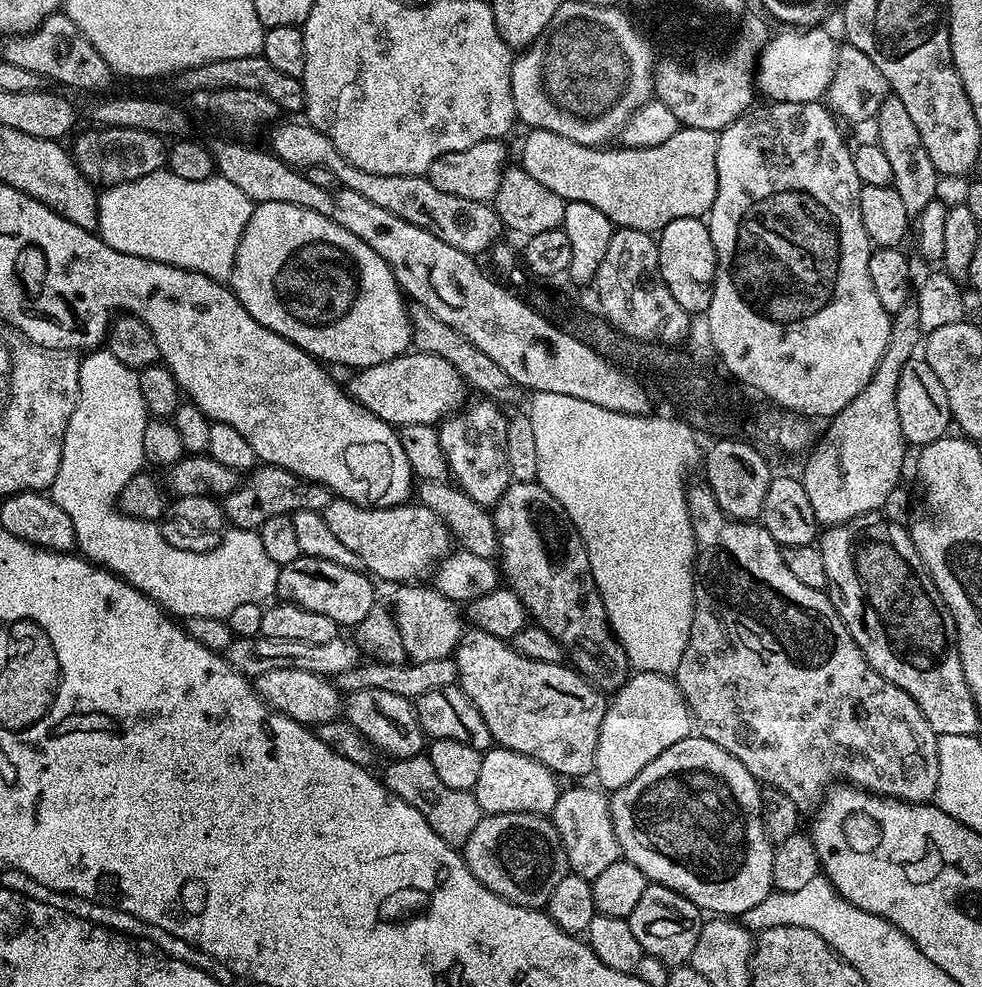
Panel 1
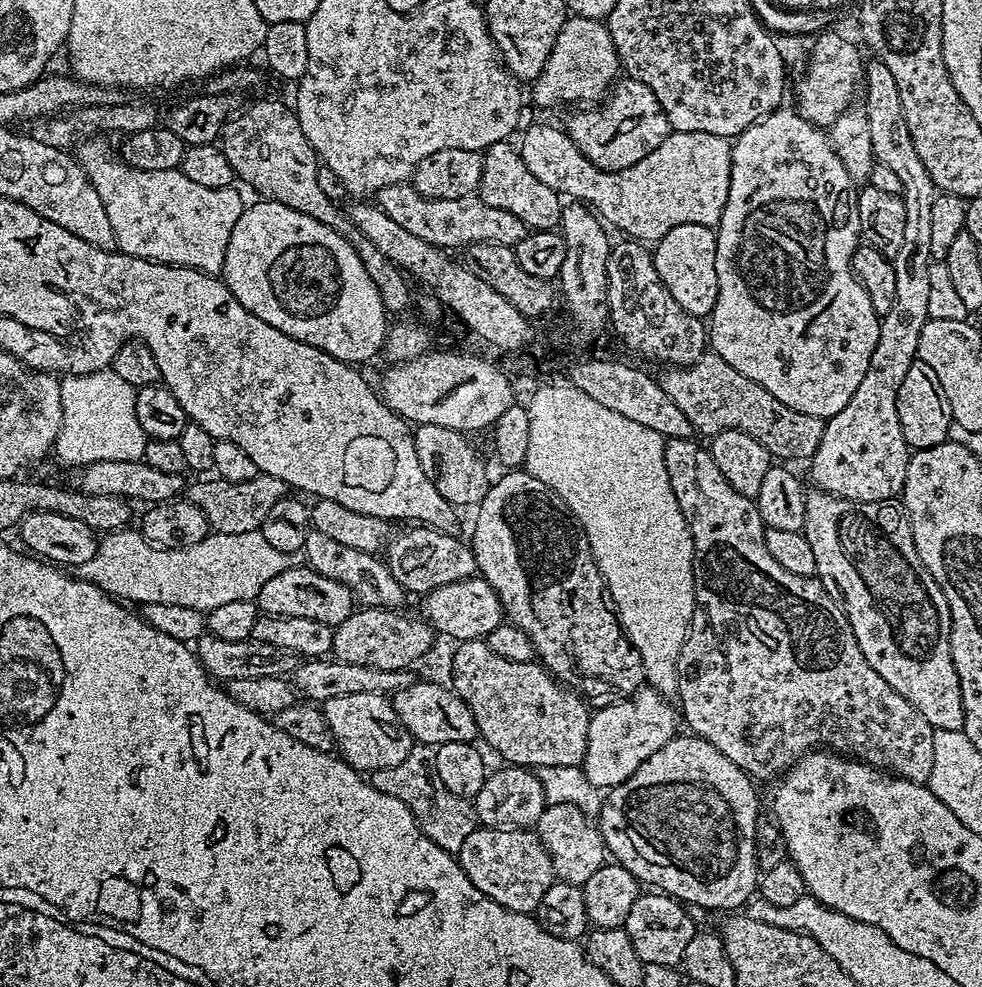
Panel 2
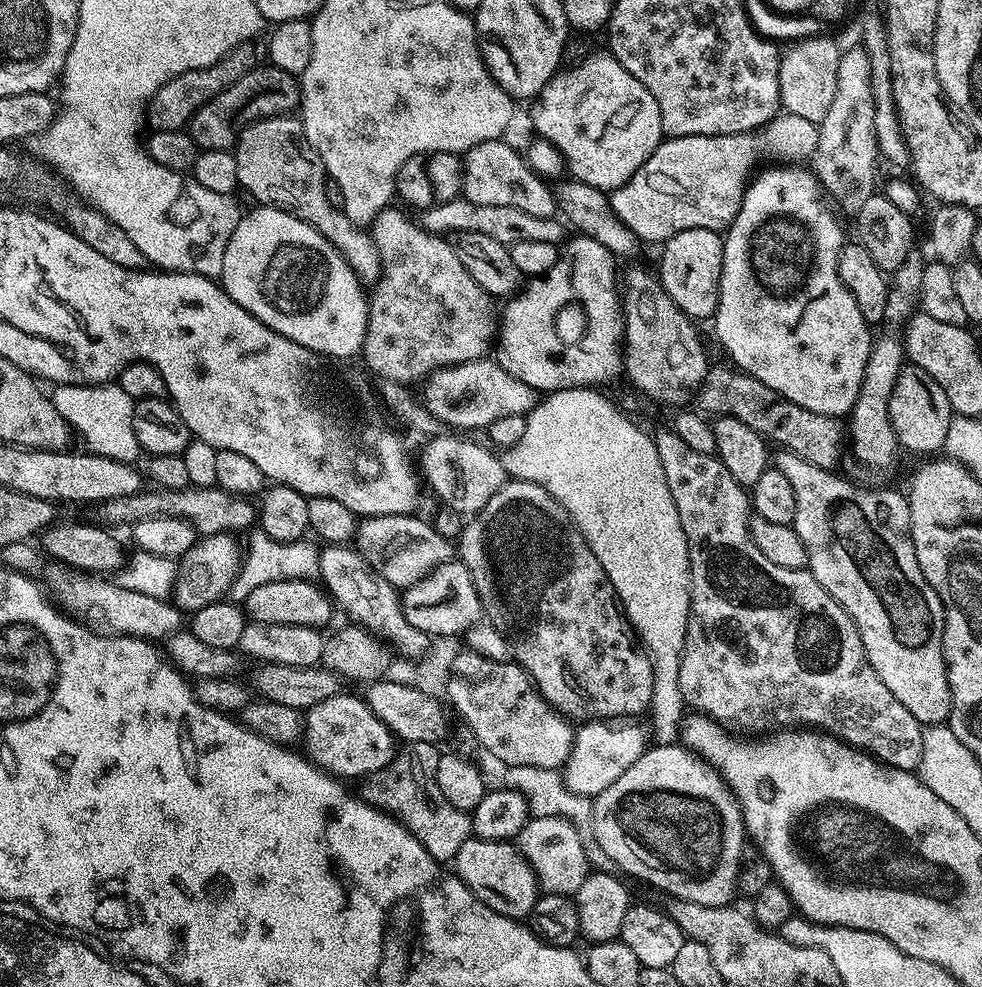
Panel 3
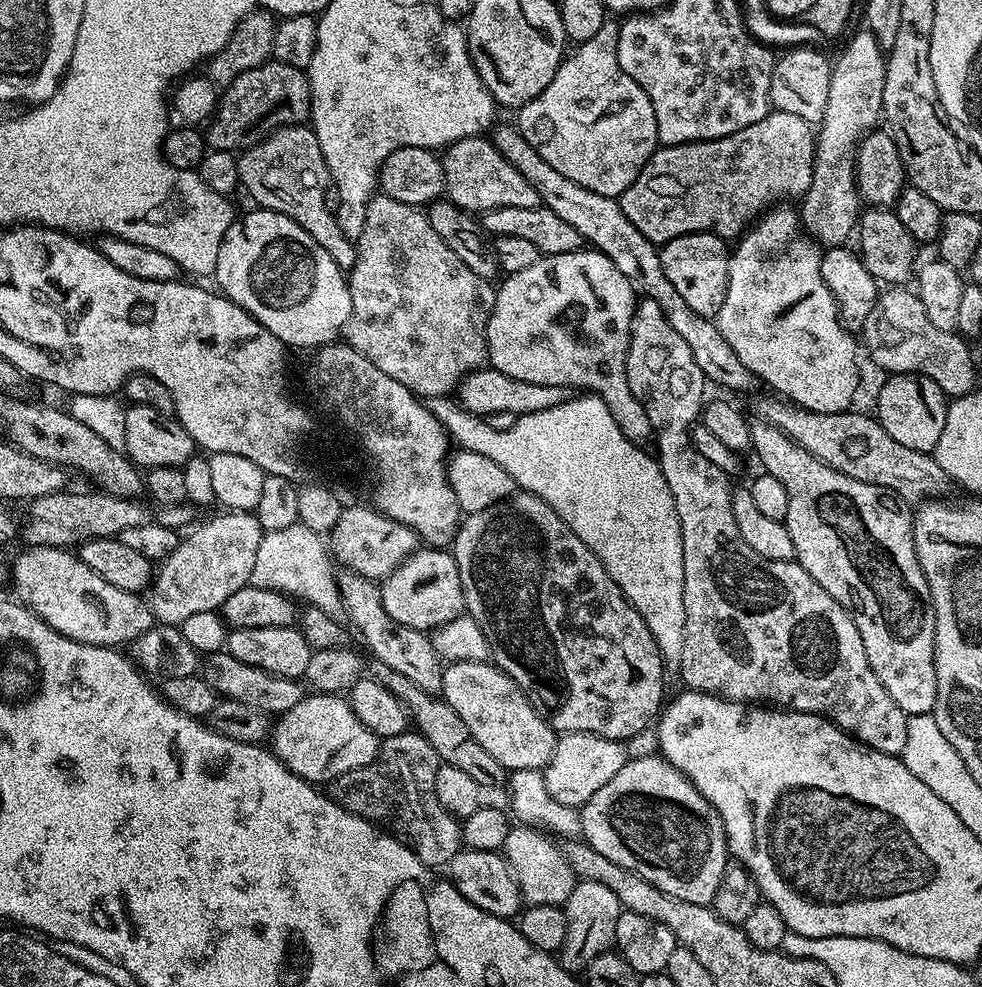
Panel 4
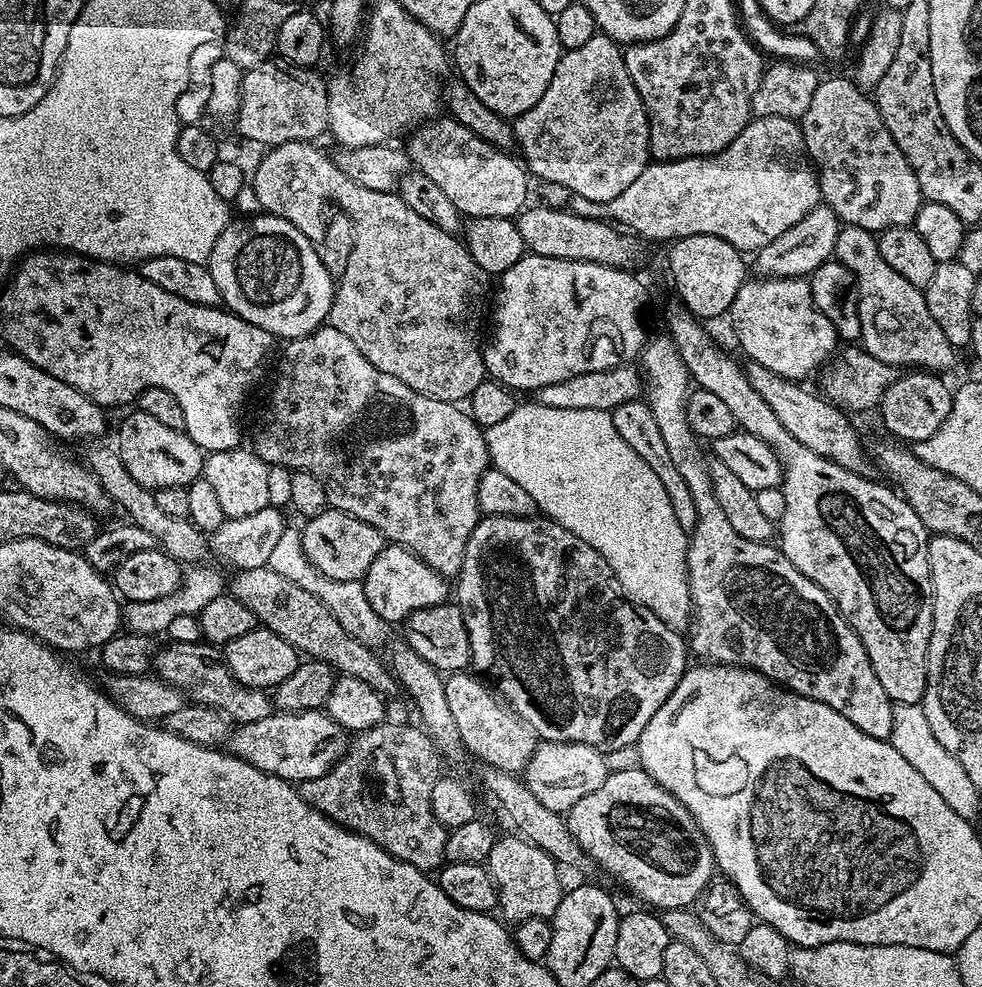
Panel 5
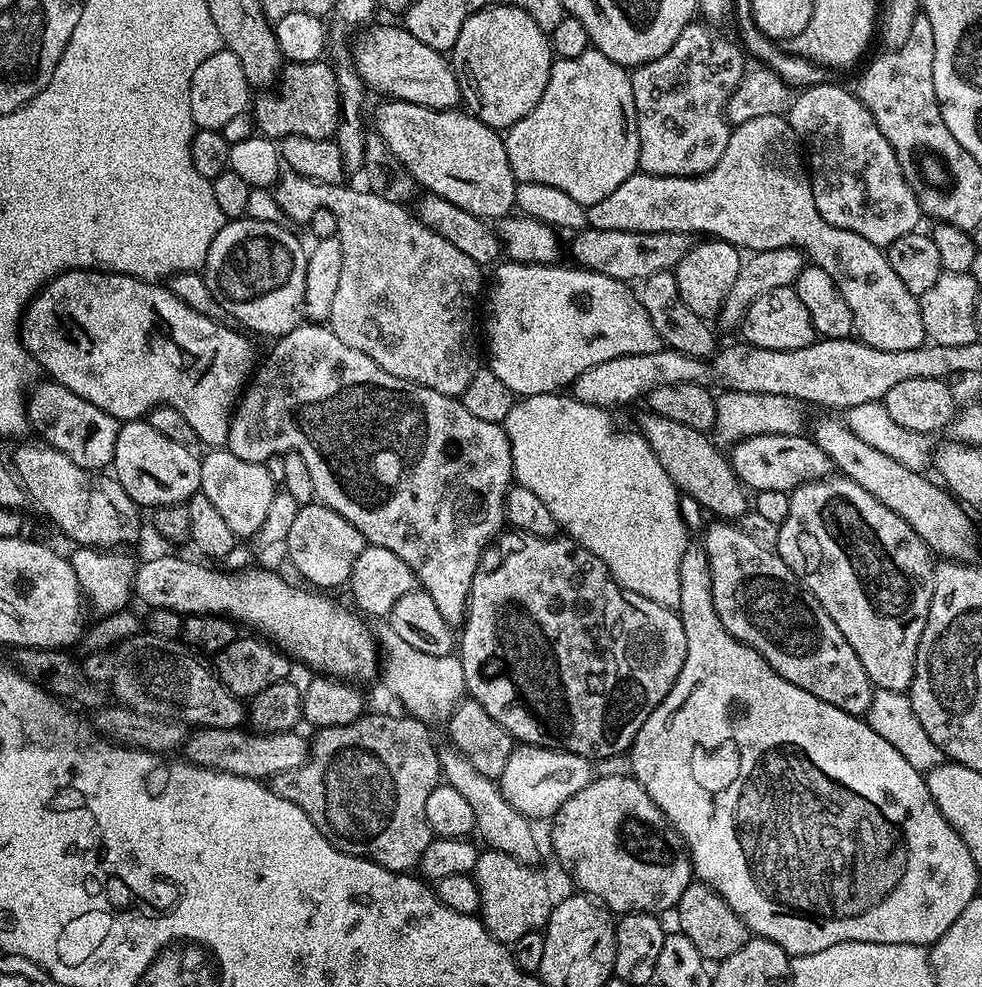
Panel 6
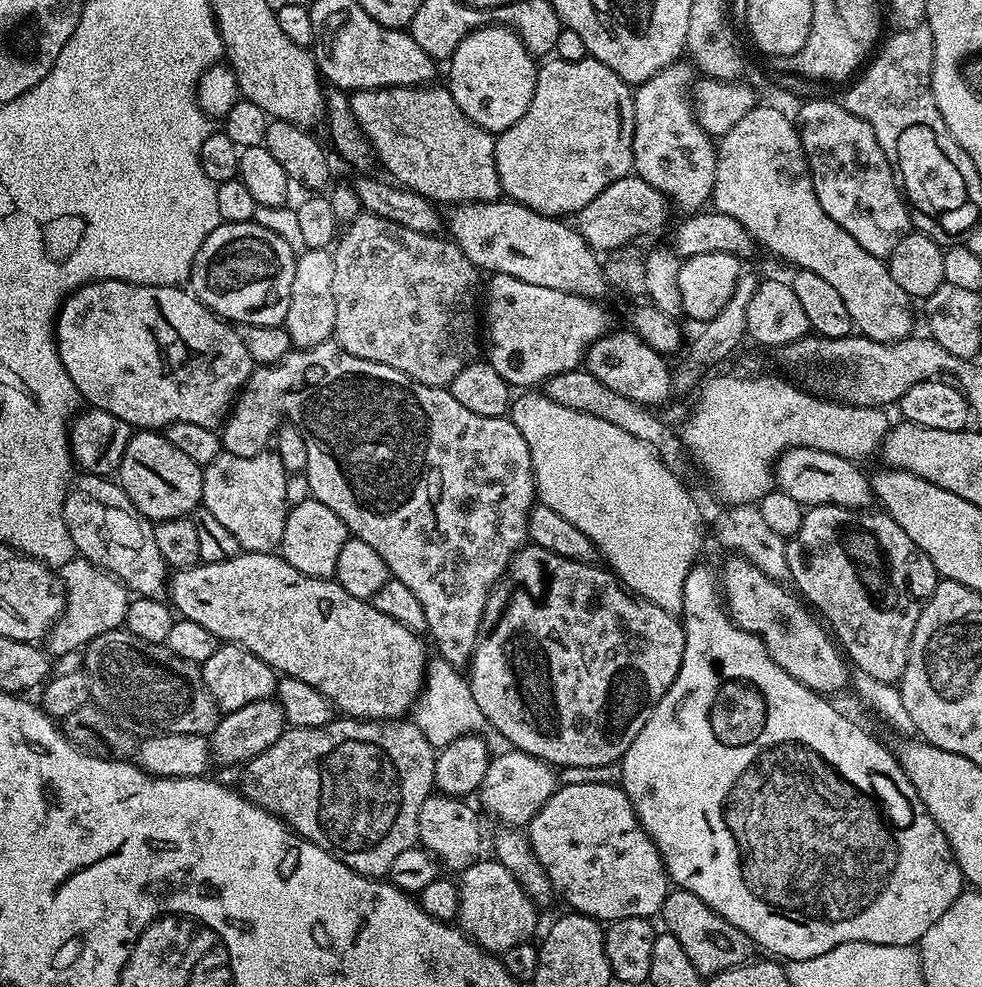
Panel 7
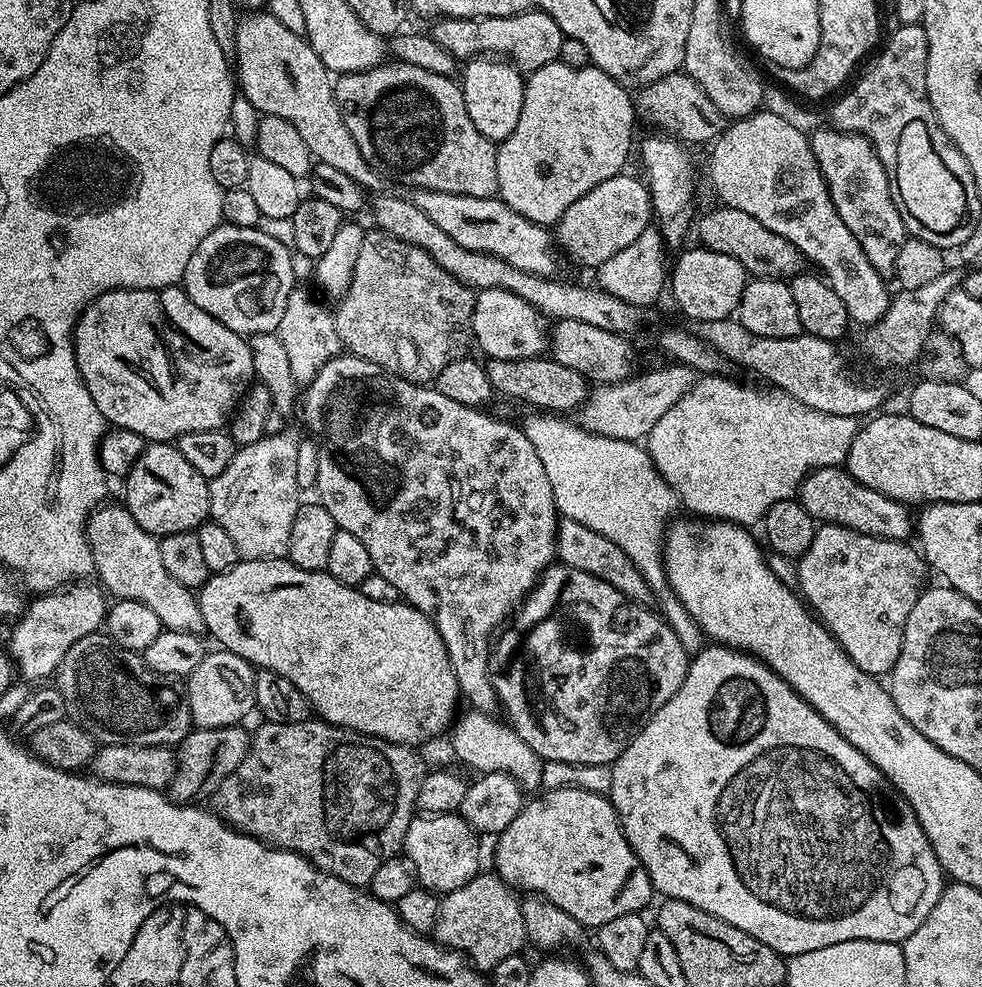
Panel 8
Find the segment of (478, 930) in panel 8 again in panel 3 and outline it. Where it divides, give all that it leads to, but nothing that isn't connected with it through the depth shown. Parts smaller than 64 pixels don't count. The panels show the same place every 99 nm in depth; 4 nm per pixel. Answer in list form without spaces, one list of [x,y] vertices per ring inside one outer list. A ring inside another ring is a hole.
[[[532,816],[518,837],[518,847],[536,875],[541,893],[575,897],[576,891],[586,882],[590,869],[578,831],[566,817]]]

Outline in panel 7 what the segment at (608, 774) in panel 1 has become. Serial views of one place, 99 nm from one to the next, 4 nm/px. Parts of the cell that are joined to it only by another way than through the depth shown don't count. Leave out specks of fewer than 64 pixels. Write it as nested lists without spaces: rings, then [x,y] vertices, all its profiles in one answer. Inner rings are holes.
[[[507,750],[501,756],[493,755],[488,762],[486,778],[482,778],[478,789],[479,807],[497,816],[504,826],[526,826],[542,810],[542,806],[556,793],[557,773],[543,760],[534,758],[525,752]]]

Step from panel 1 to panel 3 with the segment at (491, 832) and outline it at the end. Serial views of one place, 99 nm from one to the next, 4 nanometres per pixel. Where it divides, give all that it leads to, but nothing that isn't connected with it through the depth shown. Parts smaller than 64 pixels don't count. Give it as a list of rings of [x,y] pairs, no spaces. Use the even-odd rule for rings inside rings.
[[[469,838],[462,842],[454,861],[454,874],[472,891],[478,902],[511,920],[523,921],[531,917],[534,902],[541,895],[530,862],[515,843],[506,840]]]

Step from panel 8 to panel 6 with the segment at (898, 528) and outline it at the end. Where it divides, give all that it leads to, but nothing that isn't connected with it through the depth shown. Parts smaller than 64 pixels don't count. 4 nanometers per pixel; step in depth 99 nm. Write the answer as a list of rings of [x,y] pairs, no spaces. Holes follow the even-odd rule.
[[[762,434],[738,440],[731,445],[730,459],[732,469],[735,470],[741,485],[747,486],[753,493],[762,490],[782,490],[790,494],[794,489],[815,480],[823,480],[834,472],[831,458],[808,434]]]

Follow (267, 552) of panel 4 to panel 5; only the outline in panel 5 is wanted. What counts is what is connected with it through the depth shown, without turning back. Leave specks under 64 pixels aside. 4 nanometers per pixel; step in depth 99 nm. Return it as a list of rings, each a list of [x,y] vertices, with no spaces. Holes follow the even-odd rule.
[[[285,527],[282,538],[278,538],[278,543],[270,553],[267,567],[282,574],[282,578],[290,578],[290,582],[302,586],[302,590],[310,590],[310,594],[314,594],[314,598],[318,598],[318,602],[322,602],[322,606],[326,606],[326,610],[330,610],[330,614],[338,618],[342,630],[346,630],[350,638],[358,638],[358,642],[373,650],[380,650],[384,643],[389,643],[389,621],[374,614],[374,606],[370,606],[370,598],[366,598],[363,583],[359,580],[338,582],[334,578],[326,578],[326,574],[322,574],[322,570],[318,570],[310,562],[310,558],[306,558],[306,550],[302,550],[302,538],[295,527]]]

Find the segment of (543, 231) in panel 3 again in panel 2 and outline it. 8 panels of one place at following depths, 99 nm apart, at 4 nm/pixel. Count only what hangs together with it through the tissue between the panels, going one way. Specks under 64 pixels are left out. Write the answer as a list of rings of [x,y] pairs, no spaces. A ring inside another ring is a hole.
[[[411,183],[386,186],[374,197],[375,203],[393,222],[398,222],[402,230],[410,230],[414,238],[430,242],[436,248],[463,250],[469,244],[497,244],[515,248],[529,232],[522,218],[510,214],[510,210],[498,210],[498,206],[486,206],[479,194],[466,198],[426,198],[420,196]]]

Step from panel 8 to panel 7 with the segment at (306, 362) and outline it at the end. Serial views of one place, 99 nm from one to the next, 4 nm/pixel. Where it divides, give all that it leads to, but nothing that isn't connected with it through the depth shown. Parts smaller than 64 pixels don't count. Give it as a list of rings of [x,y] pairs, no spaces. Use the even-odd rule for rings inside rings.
[[[306,248],[296,257],[294,286],[290,286],[290,306],[282,325],[297,349],[326,344],[336,331],[334,322],[334,258],[326,248]]]

